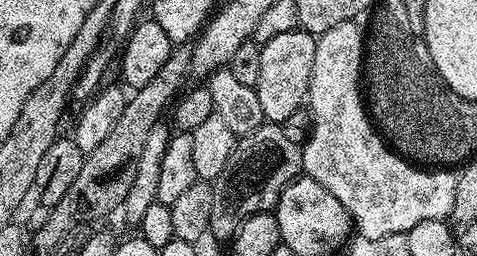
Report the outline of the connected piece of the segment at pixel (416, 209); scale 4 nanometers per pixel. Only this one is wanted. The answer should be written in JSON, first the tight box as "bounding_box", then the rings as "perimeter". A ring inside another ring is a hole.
{"bounding_box":[303,20,456,238],"perimeter":[[[347,20],[346,22],[338,22],[338,26],[326,30],[321,36],[316,37],[316,45],[314,46],[314,70],[310,70],[310,86],[308,87],[308,98],[306,101],[307,111],[312,111],[312,132],[307,133],[304,146],[304,166],[303,171],[310,177],[314,178],[314,182],[318,182],[322,186],[326,186],[326,190],[330,190],[330,194],[334,194],[334,198],[338,198],[338,202],[342,202],[342,206],[348,211],[352,218],[355,231],[366,238],[382,238],[382,234],[398,234],[399,232],[408,232],[412,227],[417,226],[420,222],[426,222],[427,219],[444,220],[451,217],[452,207],[454,206],[454,194],[456,193],[456,176],[448,170],[425,170],[423,167],[417,166],[404,159],[403,156],[397,156],[387,144],[384,143],[384,137],[376,131],[366,107],[365,97],[362,95],[362,69],[364,66],[364,38],[366,35],[363,27],[359,28],[356,20]]]}

